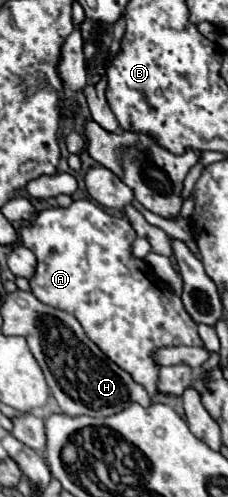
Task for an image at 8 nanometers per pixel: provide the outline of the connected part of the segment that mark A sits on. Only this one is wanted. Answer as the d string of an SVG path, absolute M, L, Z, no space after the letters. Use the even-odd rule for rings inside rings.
M75 200L69 208L47 208L35 216L33 222L21 226L21 242L37 256L35 274L29 278L31 292L37 300L73 314L83 326L89 340L93 340L99 350L113 360L119 368L129 372L135 382L145 386L151 396L159 396L155 382L159 366L153 362L151 352L161 346L185 344L185 346L203 346L197 334L197 324L185 312L183 302L161 284L145 260L131 256L131 244L135 242L135 230L127 218L117 218L107 214L103 208L89 200Z

